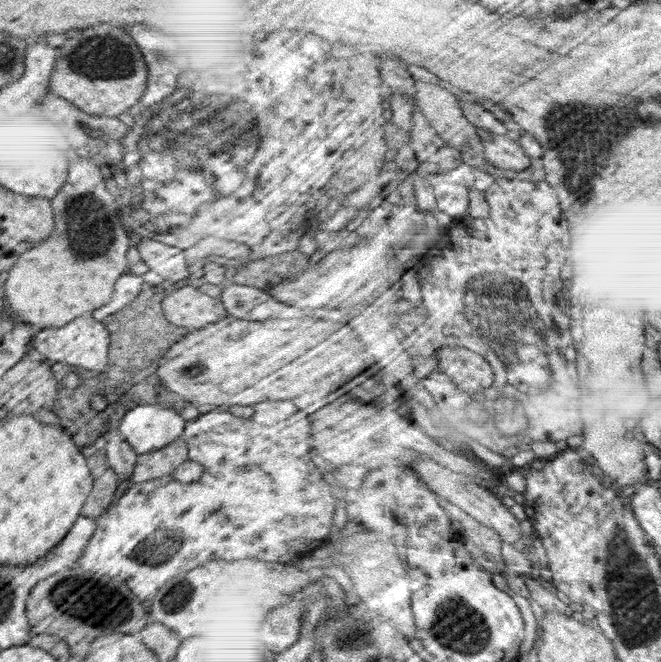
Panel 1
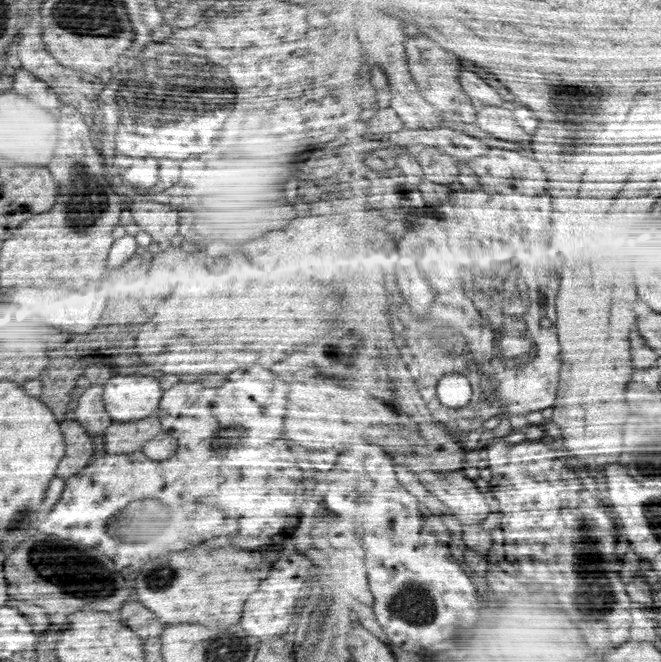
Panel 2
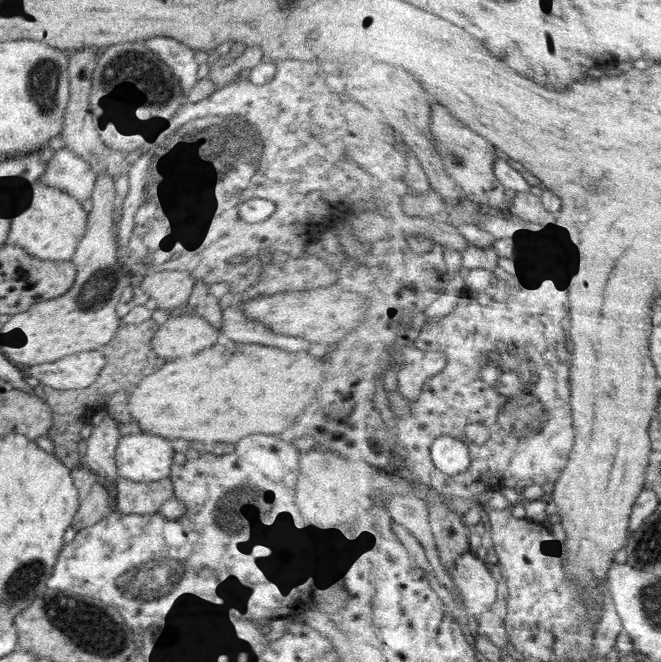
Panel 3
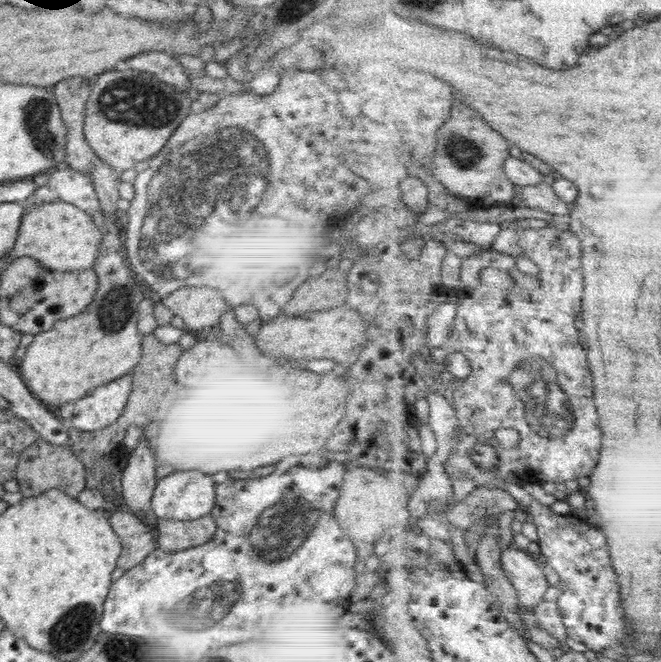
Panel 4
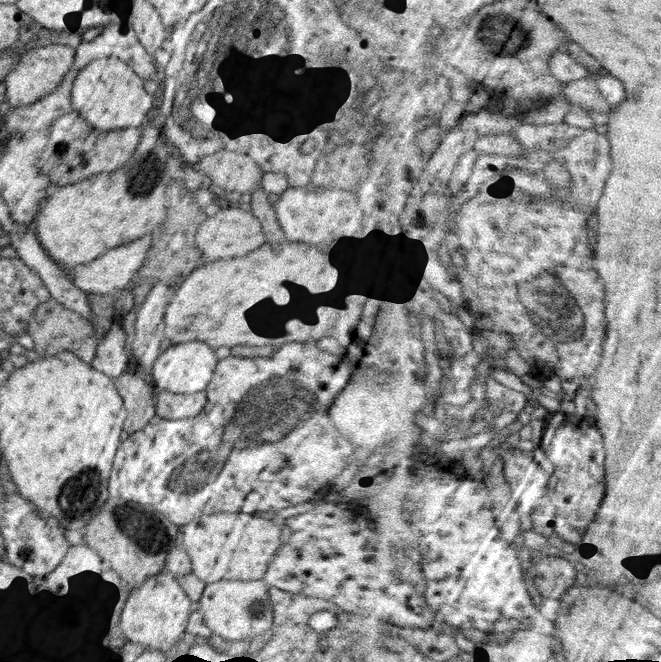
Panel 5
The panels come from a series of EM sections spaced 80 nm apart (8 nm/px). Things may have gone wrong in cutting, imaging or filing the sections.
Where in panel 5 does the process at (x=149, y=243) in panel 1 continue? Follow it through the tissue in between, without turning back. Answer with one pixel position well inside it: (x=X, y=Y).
(x=241, y=173)

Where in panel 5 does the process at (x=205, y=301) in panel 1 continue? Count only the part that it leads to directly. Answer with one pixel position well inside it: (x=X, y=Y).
(x=231, y=232)

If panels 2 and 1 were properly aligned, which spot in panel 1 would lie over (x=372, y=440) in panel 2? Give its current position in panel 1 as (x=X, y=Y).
(x=405, y=460)

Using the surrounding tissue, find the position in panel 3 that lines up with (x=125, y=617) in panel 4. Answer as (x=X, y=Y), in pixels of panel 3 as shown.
(x=81, y=579)

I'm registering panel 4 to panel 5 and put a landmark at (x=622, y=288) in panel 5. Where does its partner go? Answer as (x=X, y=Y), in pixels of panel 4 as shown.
(x=611, y=377)

